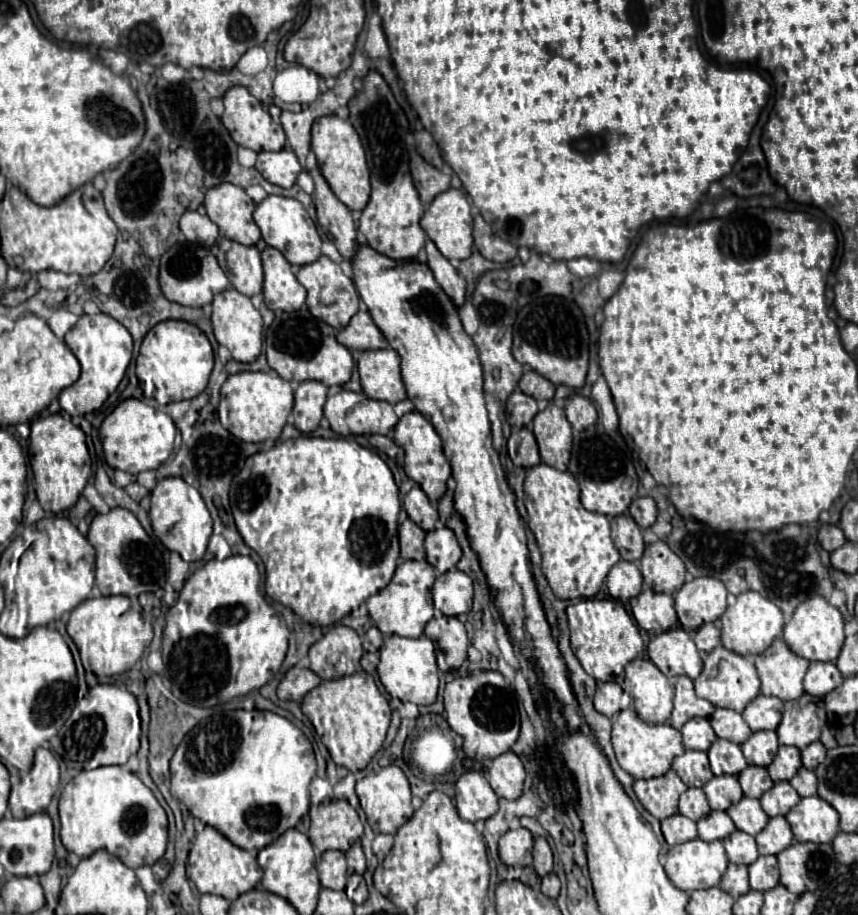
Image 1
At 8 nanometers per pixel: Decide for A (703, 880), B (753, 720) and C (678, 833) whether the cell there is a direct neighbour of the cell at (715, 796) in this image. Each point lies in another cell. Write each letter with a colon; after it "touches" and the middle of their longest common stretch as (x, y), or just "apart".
A: apart
B: apart
C: apart

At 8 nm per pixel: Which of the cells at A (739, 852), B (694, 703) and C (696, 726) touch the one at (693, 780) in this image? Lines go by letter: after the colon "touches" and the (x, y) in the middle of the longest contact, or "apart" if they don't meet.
A: apart
B: apart
C: touches (696, 750)

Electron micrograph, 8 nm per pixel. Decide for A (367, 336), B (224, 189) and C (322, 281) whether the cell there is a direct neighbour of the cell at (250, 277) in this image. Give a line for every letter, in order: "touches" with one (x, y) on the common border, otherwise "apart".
A: apart
B: touches (237, 242)
C: apart

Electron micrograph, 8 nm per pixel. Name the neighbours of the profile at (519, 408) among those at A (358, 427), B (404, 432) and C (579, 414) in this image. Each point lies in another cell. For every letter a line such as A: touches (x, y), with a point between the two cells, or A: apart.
A: apart
B: apart
C: apart

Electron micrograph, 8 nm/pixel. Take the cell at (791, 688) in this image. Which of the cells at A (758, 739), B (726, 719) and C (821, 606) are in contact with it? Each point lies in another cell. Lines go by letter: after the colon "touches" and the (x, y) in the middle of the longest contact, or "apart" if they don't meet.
A: apart
B: apart
C: touches (793, 651)

